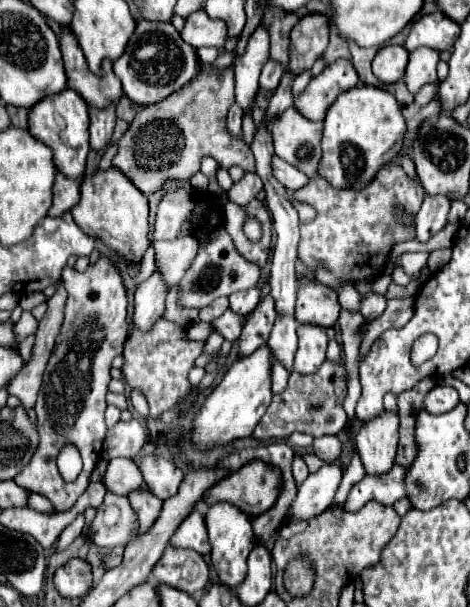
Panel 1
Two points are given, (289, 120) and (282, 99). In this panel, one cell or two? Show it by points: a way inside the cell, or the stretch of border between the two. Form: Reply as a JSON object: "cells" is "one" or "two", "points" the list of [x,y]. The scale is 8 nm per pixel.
{"cells":"two","points":[[268,121],[270,119],[276,119],[276,117],[280,115],[281,112],[285,112],[286,109],[289,109],[292,106]]}

